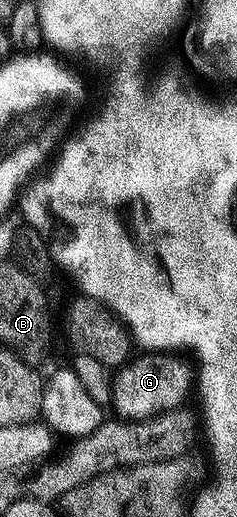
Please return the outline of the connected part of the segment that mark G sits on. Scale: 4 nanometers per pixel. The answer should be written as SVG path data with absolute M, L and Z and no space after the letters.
M143 352L138 356L132 357L114 371L111 383L113 392L111 393L112 411L116 410L118 417L124 422L144 422L146 418L152 418L158 414L164 414L166 410L177 410L184 405L187 393L193 390L193 372L182 362L182 357L172 356L167 352Z

